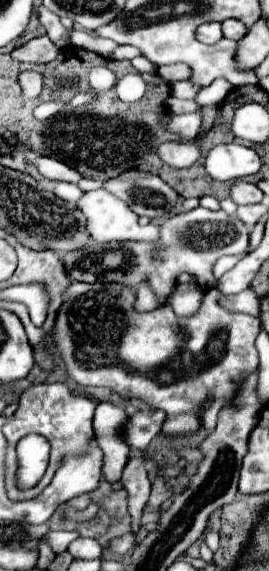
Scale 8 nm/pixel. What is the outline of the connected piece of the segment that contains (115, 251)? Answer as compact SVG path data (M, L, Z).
M195 208L189 212L175 214L159 226L159 240L155 242L107 242L95 244L89 242L81 250L65 252L63 264L71 280L77 282L119 282L139 288L141 282L147 282L155 296L161 300L161 306L169 302L169 296L177 288L179 274L187 272L197 278L203 290L211 286L211 262L213 254L243 254L249 244L249 228L235 216L227 216L223 210L211 212L205 208Z

